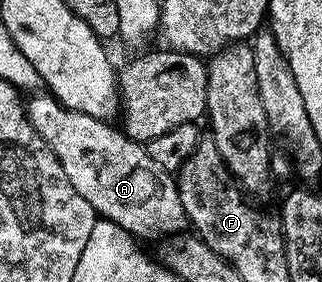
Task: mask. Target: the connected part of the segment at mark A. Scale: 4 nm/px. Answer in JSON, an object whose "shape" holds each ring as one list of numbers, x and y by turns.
{"shape":[[36,92,27,99,26,113,32,127,46,140,48,147,54,152,57,160,62,164,70,184,96,210,97,215,103,216,107,221,118,224,122,229,137,239,156,238,164,240,169,236,181,233,183,226,189,225,186,212,182,208,182,196,176,187,175,177,162,164,154,164,150,160,150,152,147,145,134,141,128,137,123,129,115,125,103,122,89,114,83,114,77,110,68,110,60,105,51,93]]}

